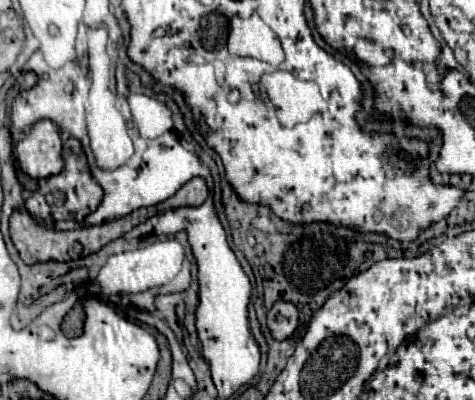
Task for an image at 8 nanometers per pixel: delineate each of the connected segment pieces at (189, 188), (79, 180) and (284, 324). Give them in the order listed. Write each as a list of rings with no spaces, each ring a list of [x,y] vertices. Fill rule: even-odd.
[[[191,178],[181,188],[181,206],[201,206],[209,196],[209,188],[203,178]]]
[[[69,138],[63,144],[63,158],[65,158],[63,172],[43,180],[41,186],[25,202],[29,214],[37,220],[69,220],[79,210],[83,210],[83,214],[91,214],[103,200],[103,188],[97,186],[97,182],[91,178],[87,156],[83,152],[79,140]]]
[[[279,300],[269,310],[267,326],[271,328],[273,338],[277,338],[277,340],[289,338],[295,332],[297,324],[299,324],[299,310],[295,304],[291,304],[287,300]]]

